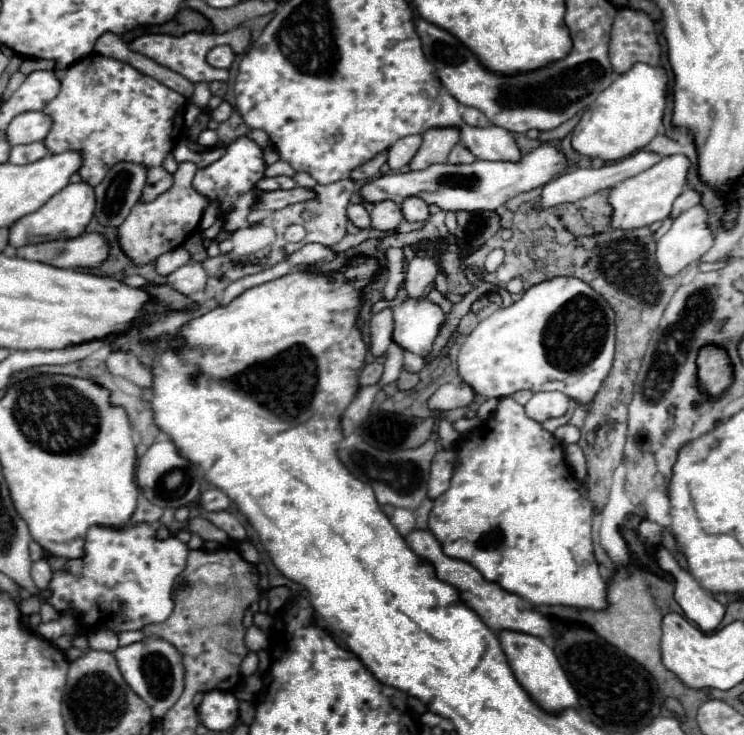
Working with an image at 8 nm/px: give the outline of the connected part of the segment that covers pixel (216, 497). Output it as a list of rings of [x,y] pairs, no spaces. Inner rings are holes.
[[[207,489],[201,495],[199,503],[209,513],[213,513],[213,511],[225,511],[229,507],[229,497],[225,497],[225,493],[221,493],[219,489]]]

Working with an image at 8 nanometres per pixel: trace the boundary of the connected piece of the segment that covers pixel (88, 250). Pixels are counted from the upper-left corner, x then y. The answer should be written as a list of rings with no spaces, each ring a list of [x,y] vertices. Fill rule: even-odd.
[[[81,233],[69,241],[45,241],[17,249],[17,257],[41,261],[59,269],[93,269],[109,257],[109,241],[103,233]]]

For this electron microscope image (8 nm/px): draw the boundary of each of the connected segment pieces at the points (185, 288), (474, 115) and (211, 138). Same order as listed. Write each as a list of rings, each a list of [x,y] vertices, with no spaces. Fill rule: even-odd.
[[[191,261],[191,263],[179,267],[177,271],[173,271],[171,275],[167,275],[167,285],[183,295],[195,295],[195,293],[203,291],[205,283],[207,283],[207,273],[205,273],[203,265],[195,263],[195,261]]]
[[[461,105],[461,113],[463,113],[465,123],[469,123],[469,125],[473,125],[473,127],[485,127],[485,125],[489,125],[487,117],[485,117],[479,109],[473,109],[473,107],[465,107],[465,105]]]
[[[207,129],[207,131],[203,131],[203,133],[199,135],[197,143],[199,143],[201,147],[207,147],[207,149],[211,149],[211,147],[215,147],[215,145],[219,143],[219,137],[217,137],[217,133],[215,133],[215,131]]]

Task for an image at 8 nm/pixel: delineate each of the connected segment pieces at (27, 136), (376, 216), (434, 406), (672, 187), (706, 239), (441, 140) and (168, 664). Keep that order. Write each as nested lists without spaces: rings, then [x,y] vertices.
[[[31,111],[29,115],[17,115],[9,123],[7,137],[11,145],[23,145],[33,141],[43,141],[49,129],[51,129],[49,115],[45,115],[43,111]]]
[[[381,201],[375,203],[371,211],[371,219],[373,219],[371,227],[375,229],[395,229],[403,221],[403,213],[395,201]]]
[[[445,383],[429,397],[427,405],[431,411],[451,411],[451,409],[469,405],[473,399],[475,399],[475,393],[467,383],[459,383],[459,385]]]
[[[669,155],[661,159],[651,169],[629,177],[621,181],[617,187],[611,189],[609,203],[613,207],[613,227],[615,229],[639,229],[647,227],[655,221],[663,221],[669,217],[673,201],[683,193],[687,185],[687,173],[689,173],[691,161],[685,155]]]
[[[703,205],[681,213],[673,227],[657,241],[659,269],[673,277],[683,267],[699,261],[713,245],[715,235],[709,227],[709,213]]]
[[[429,129],[423,133],[423,143],[409,163],[411,171],[425,169],[435,163],[447,163],[449,151],[453,145],[459,143],[459,131],[457,129]]]
[[[145,637],[139,643],[131,643],[125,647],[119,647],[115,653],[121,675],[125,677],[127,685],[151,707],[151,713],[155,719],[163,719],[163,715],[177,703],[177,697],[183,693],[183,679],[185,679],[185,667],[181,653],[165,639],[159,637]]]

